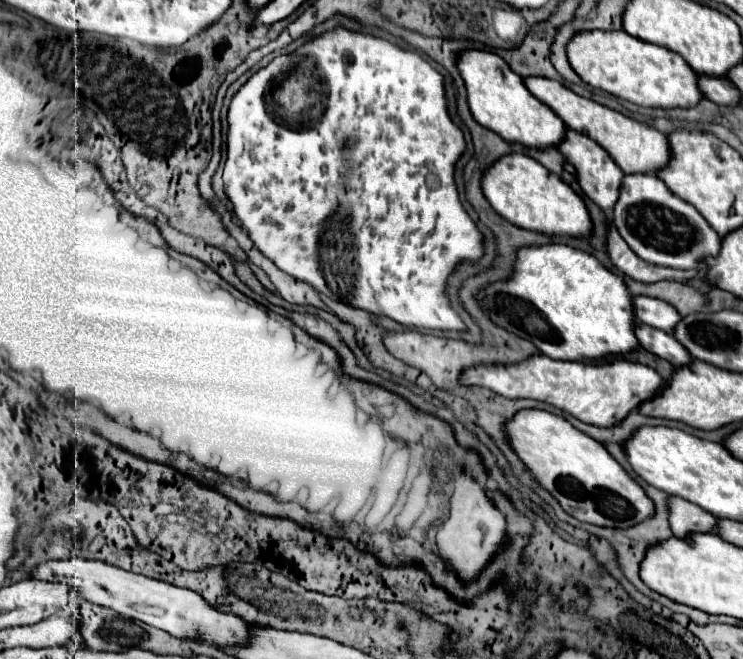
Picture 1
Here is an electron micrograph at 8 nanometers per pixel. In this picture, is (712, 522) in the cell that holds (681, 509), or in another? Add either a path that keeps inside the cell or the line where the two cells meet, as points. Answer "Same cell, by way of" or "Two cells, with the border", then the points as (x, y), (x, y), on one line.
Same cell, by way of (697, 513)

